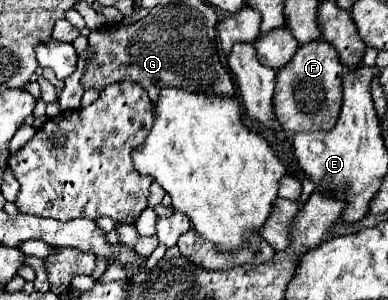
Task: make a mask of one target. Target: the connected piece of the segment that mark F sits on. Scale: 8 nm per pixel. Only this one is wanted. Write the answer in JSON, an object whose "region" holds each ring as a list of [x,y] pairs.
{"region":[[[326,40],[300,46],[294,58],[276,72],[274,116],[280,126],[288,134],[332,128],[342,108],[342,76],[344,66],[338,60],[338,52]]]}

